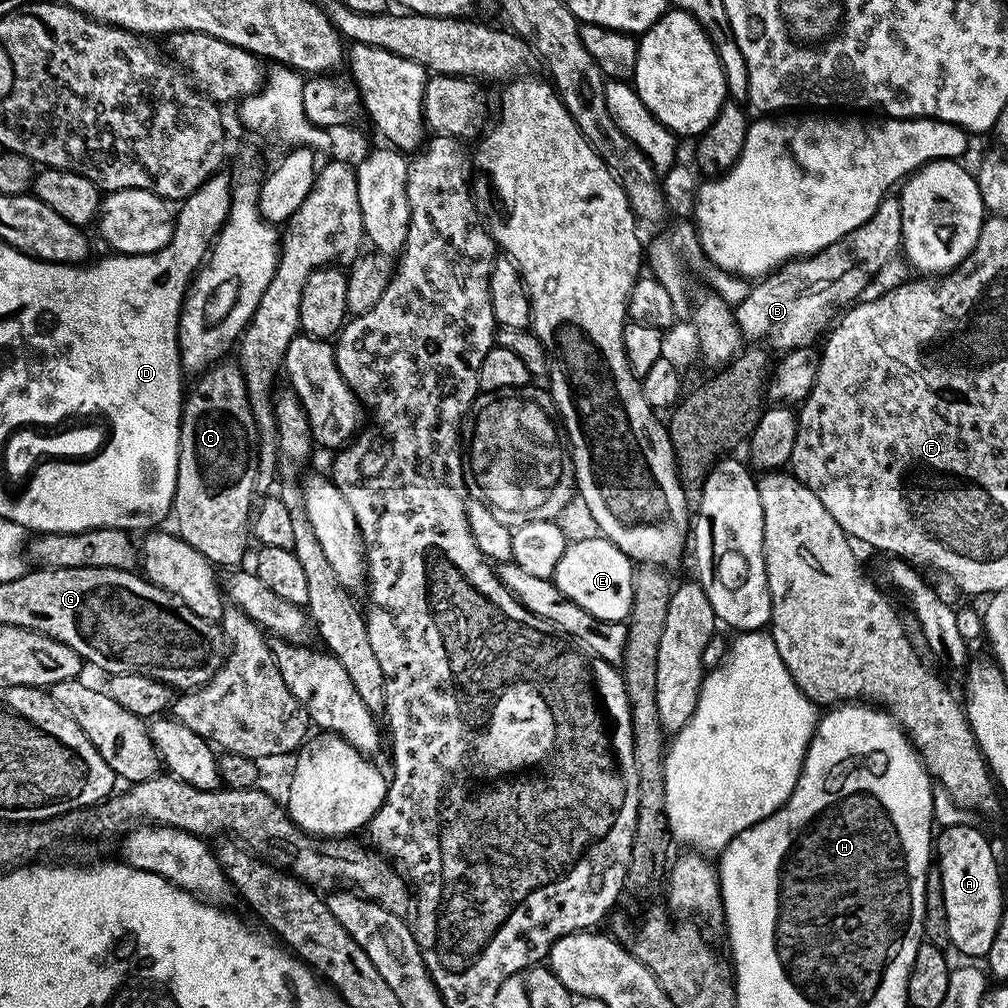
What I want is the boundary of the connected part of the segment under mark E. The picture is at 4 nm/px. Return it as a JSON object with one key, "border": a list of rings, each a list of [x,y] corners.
{"border":[[[593,534],[585,540],[576,540],[573,544],[571,541],[565,547],[562,558],[558,558],[554,583],[563,599],[574,602],[574,606],[580,606],[582,610],[586,610],[586,614],[619,624],[627,621],[632,609],[633,575],[633,561],[622,554],[618,546],[599,534]]]}

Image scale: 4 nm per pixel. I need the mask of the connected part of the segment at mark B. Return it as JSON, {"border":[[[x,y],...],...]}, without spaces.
{"border":[[[889,194],[870,219],[838,238],[838,242],[830,242],[830,246],[813,256],[781,264],[775,272],[757,279],[749,287],[746,298],[734,308],[741,337],[748,342],[764,342],[768,336],[767,343],[773,349],[780,348],[781,353],[803,349],[823,326],[823,312],[830,311],[832,304],[839,302],[844,280],[878,275],[887,266],[888,259],[901,248],[902,206],[895,195]]]}

